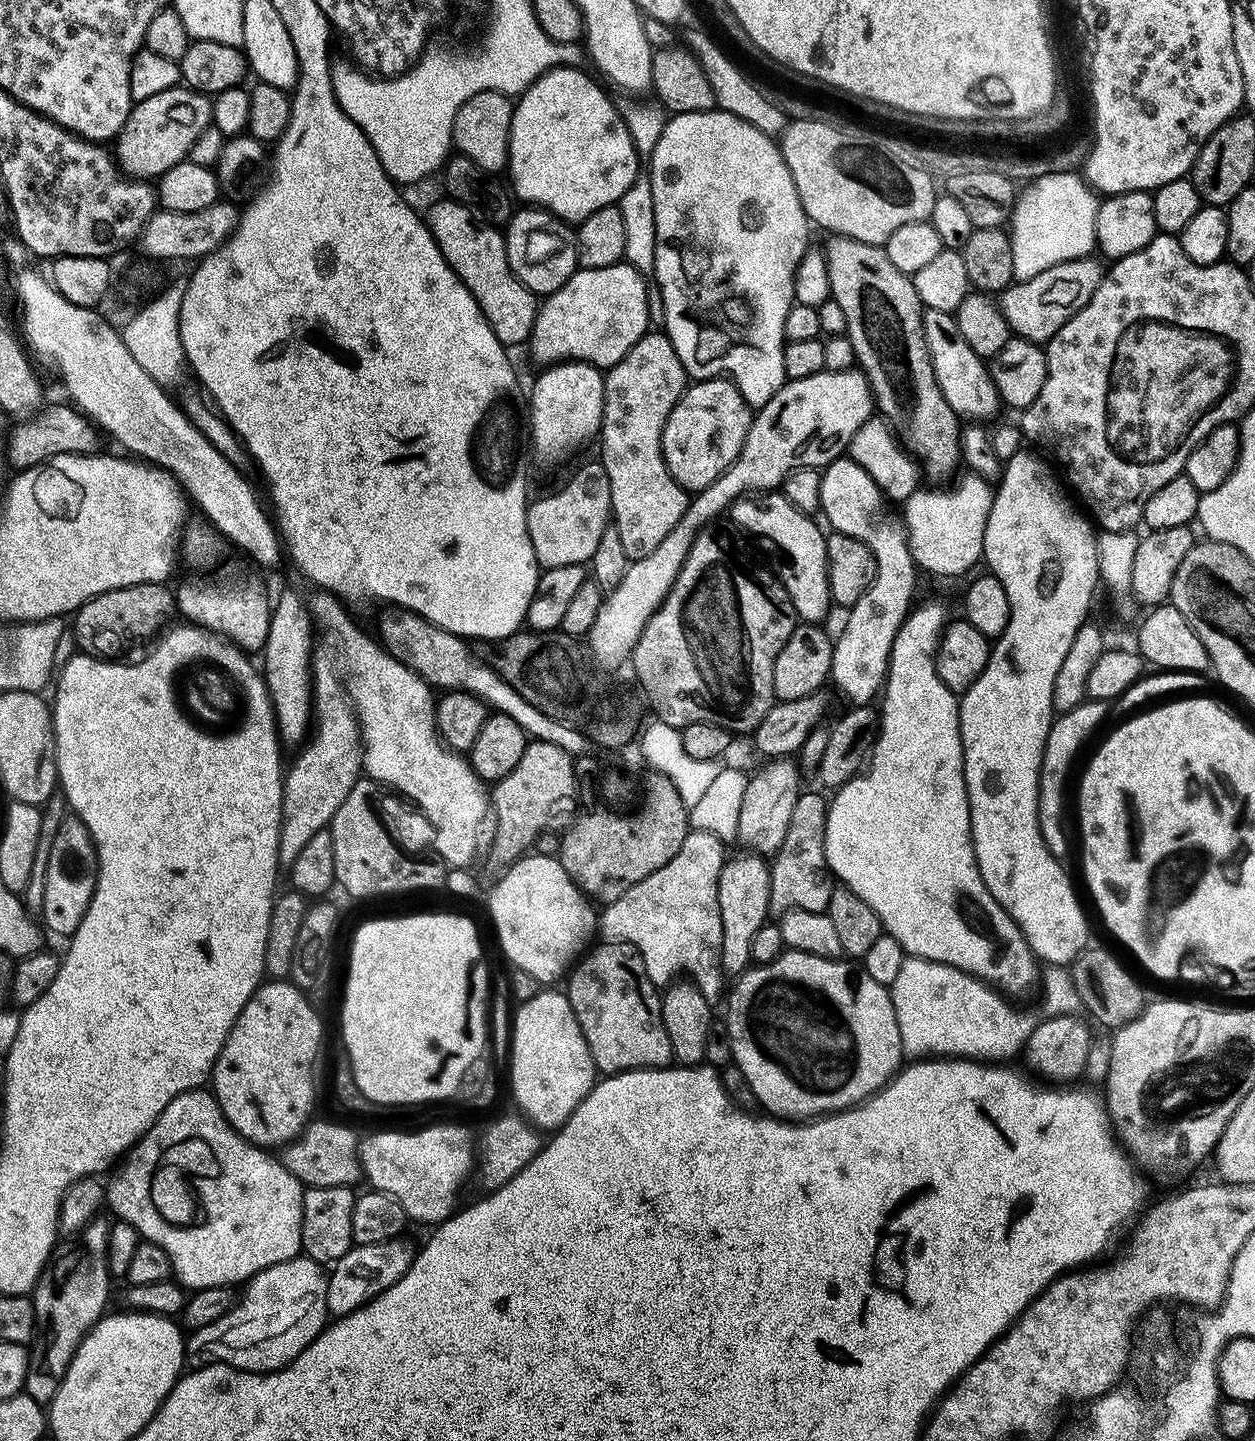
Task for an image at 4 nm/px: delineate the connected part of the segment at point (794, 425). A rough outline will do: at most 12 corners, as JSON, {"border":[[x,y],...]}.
{"border":[[859,370],[788,380],[684,516],[823,470],[873,419]]}

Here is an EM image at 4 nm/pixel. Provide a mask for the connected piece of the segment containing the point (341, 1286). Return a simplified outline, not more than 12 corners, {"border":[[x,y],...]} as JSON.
{"border":[[404,1239],[357,1244],[327,1273],[345,1316],[394,1286],[414,1259]]}

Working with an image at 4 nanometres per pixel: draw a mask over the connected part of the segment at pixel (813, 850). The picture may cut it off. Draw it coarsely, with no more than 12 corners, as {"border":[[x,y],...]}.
{"border":[[801,791],[770,860],[773,913],[827,912],[827,799]]}

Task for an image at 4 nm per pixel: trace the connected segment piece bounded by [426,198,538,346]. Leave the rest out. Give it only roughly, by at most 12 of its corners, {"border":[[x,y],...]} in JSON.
{"border":[[469,205],[426,212],[442,258],[505,346],[529,339],[538,297],[505,233]]}

